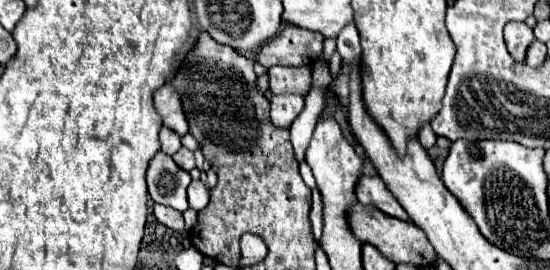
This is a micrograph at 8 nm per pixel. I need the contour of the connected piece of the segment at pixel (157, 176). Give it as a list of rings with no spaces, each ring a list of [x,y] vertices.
[[[159,151],[147,169],[147,187],[149,195],[155,203],[173,207],[177,211],[185,211],[187,205],[187,187],[191,183],[191,177],[185,169],[179,169],[175,165],[173,157],[167,157],[167,153]]]

